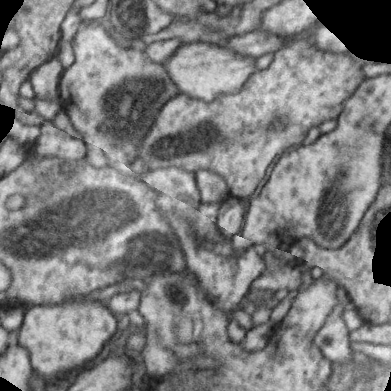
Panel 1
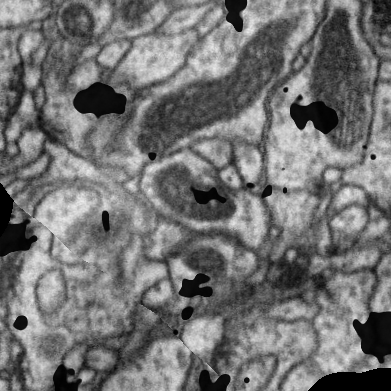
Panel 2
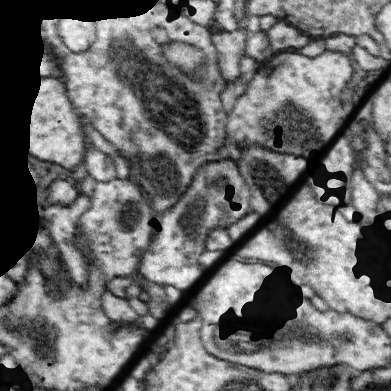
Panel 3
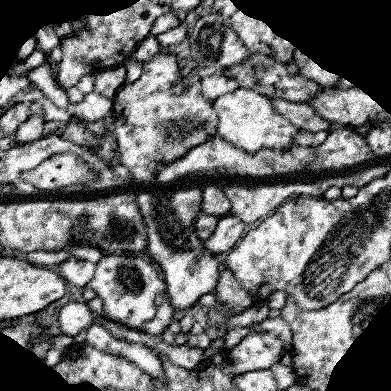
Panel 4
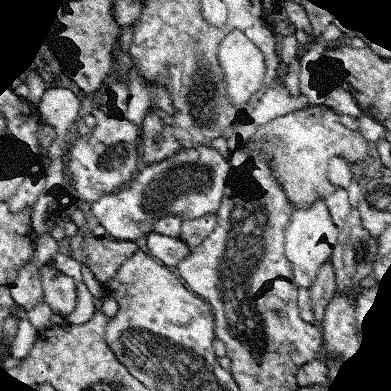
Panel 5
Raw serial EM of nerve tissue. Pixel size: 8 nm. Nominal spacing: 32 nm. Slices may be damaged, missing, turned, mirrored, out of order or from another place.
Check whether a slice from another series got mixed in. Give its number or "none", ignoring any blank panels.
none

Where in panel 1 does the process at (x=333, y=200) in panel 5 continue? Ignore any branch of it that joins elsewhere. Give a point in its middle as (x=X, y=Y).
(x=158, y=52)

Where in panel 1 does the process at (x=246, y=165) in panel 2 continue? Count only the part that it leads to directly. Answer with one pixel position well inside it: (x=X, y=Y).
(x=230, y=221)

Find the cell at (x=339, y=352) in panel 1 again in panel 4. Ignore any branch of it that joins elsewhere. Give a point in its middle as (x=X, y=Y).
(x=258, y=387)

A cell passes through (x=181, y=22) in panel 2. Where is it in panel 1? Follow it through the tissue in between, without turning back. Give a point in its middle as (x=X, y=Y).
(x=255, y=44)

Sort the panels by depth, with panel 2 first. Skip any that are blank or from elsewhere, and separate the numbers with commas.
2, 5, 4, 3, 1

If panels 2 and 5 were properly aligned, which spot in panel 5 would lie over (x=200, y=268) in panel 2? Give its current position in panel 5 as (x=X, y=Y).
(x=114, y=147)

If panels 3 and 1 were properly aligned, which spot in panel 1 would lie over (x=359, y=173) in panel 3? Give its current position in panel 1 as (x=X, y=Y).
(x=222, y=42)

